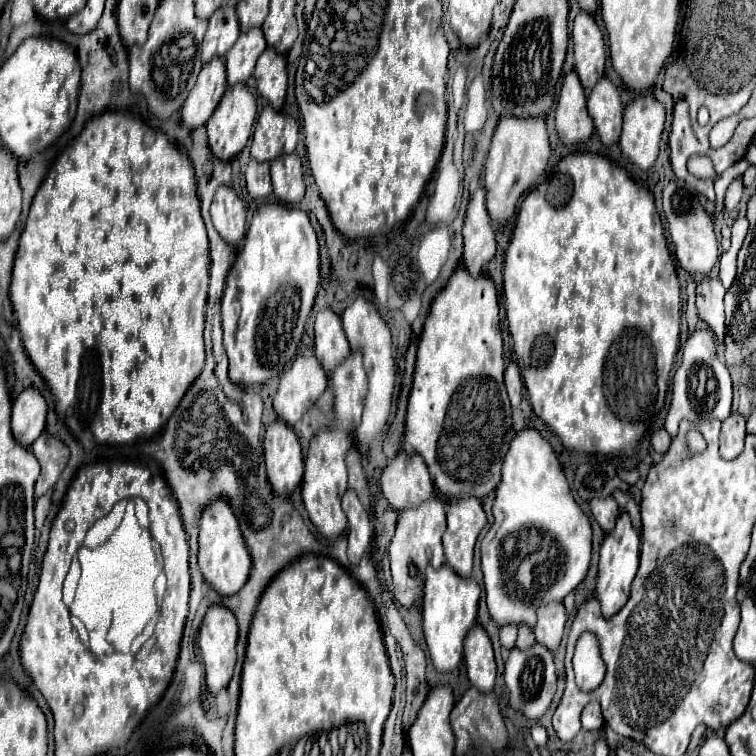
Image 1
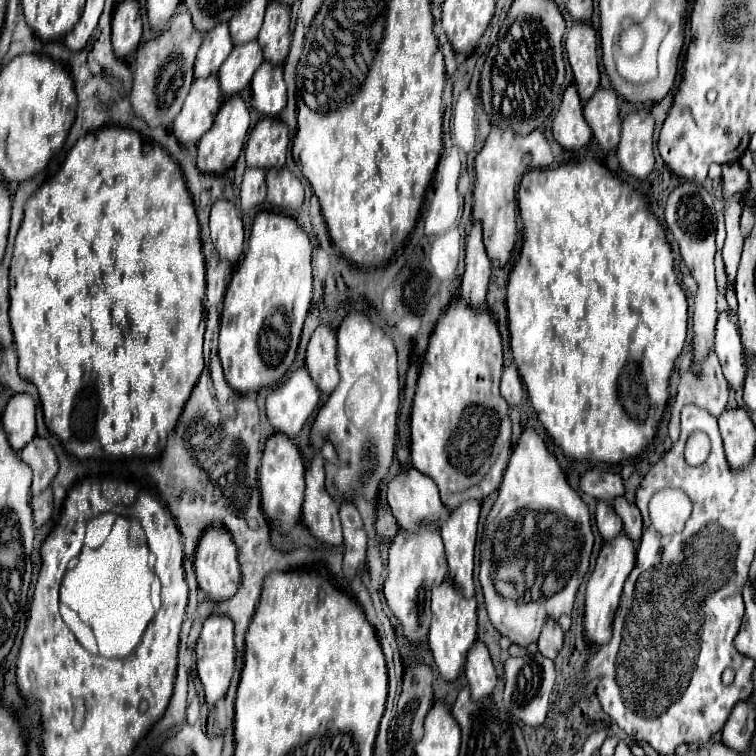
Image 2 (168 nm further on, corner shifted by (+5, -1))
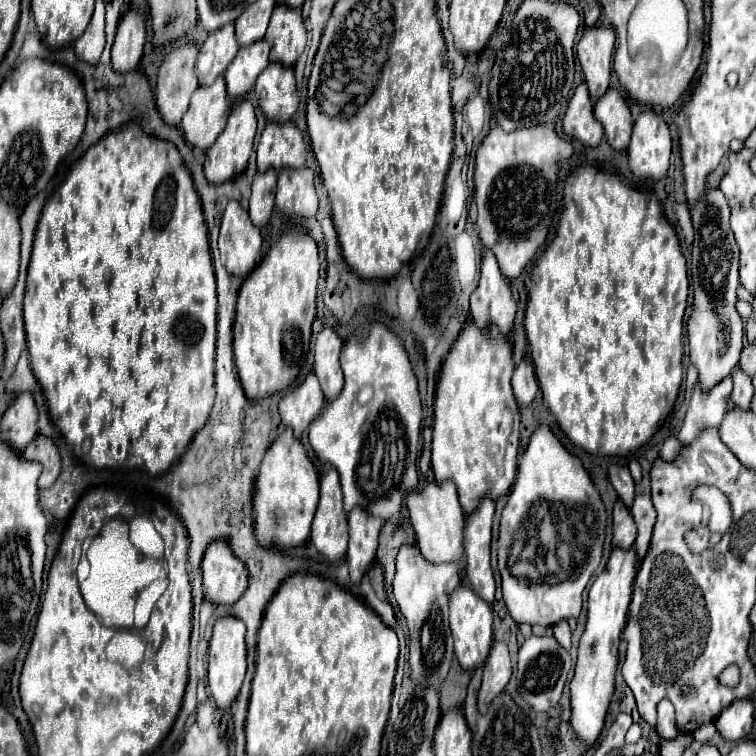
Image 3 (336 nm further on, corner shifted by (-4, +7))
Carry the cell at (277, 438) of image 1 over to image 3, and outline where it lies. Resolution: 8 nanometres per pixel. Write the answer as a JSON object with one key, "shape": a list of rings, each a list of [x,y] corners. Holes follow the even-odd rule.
{"shape":[[[285,429],[269,447],[261,461],[259,475],[255,479],[255,533],[261,545],[273,545],[279,549],[297,547],[305,543],[311,533],[311,521],[319,503],[319,475],[311,463],[307,449],[293,437],[293,429]]]}

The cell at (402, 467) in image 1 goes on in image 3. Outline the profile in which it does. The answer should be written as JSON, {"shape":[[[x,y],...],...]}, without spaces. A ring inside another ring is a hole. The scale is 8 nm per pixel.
{"shape":[[[429,479],[421,491],[413,491],[405,497],[411,525],[417,533],[417,547],[427,561],[461,561],[463,559],[463,525],[465,513],[459,505],[453,481]]]}

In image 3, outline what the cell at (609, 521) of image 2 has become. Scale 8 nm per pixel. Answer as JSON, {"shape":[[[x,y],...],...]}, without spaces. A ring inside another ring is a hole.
{"shape":[[[617,499],[613,507],[613,545],[621,549],[631,549],[635,535],[637,531],[631,511],[623,505],[621,499]]]}

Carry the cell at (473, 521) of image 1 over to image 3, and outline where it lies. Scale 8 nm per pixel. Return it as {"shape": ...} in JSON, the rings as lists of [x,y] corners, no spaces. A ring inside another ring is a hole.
{"shape":[[[483,499],[479,507],[467,515],[463,529],[463,551],[465,551],[465,577],[467,583],[487,601],[493,603],[495,579],[489,565],[491,553],[491,523],[495,503]]]}

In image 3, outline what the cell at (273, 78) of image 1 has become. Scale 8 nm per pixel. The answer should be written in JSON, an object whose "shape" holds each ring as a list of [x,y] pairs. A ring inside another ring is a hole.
{"shape":[[[269,63],[265,73],[257,77],[255,93],[267,119],[289,121],[299,107],[293,69],[279,63]]]}

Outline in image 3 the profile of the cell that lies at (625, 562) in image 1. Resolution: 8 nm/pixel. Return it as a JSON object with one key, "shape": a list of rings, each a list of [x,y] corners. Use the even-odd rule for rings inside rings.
{"shape":[[[613,549],[605,571],[589,589],[589,619],[579,641],[579,657],[575,665],[575,677],[571,681],[571,725],[575,729],[575,745],[587,751],[603,729],[609,699],[613,695],[615,669],[619,663],[617,647],[625,629],[627,609],[631,603],[631,587],[637,575],[637,555],[633,549]]]}

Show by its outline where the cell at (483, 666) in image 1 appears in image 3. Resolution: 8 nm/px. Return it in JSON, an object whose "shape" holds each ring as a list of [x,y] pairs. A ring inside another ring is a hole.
{"shape":[[[493,641],[489,657],[483,665],[483,683],[479,689],[479,705],[485,709],[497,693],[505,689],[511,677],[511,661],[509,661],[509,651],[503,641]]]}

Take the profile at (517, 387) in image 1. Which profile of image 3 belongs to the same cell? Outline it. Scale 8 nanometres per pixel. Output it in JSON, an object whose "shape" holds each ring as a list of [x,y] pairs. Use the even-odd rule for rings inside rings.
{"shape":[[[521,361],[515,367],[511,387],[513,387],[513,393],[521,405],[529,405],[535,399],[535,393],[539,391],[539,383],[535,377],[535,369],[529,361]]]}

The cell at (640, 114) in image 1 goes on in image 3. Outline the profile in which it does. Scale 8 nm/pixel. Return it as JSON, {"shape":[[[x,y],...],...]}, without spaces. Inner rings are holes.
{"shape":[[[653,109],[637,117],[627,155],[633,175],[645,179],[665,177],[671,157],[671,135],[663,117]]]}

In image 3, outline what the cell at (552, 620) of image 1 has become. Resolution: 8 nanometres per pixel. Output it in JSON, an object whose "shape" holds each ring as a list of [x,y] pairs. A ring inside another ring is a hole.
{"shape":[[[559,621],[557,625],[553,625],[553,637],[557,639],[557,643],[563,649],[569,649],[571,647],[571,629],[569,629],[567,621]]]}

